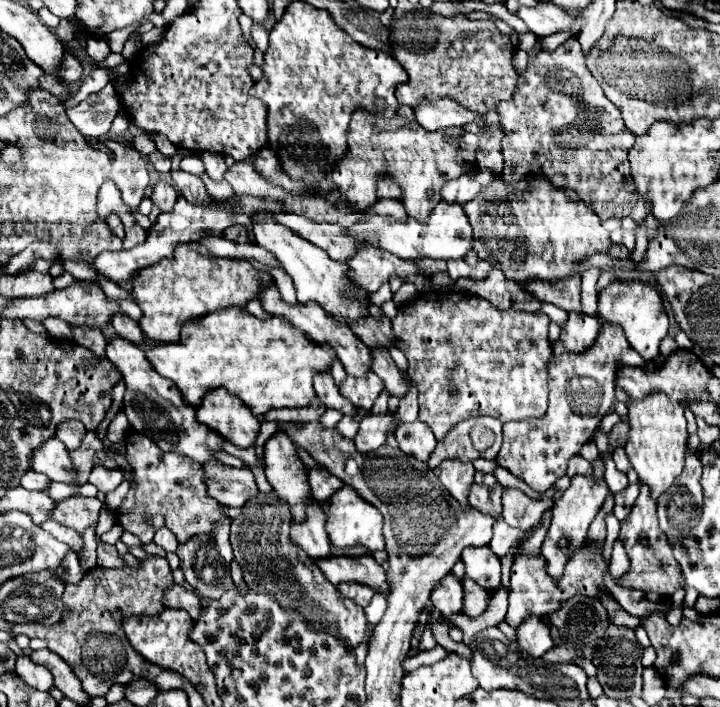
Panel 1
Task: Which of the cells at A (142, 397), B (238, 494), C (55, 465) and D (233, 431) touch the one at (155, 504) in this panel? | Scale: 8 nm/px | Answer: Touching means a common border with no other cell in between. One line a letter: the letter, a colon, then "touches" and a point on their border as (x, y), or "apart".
A: touches (167, 451)
B: touches (207, 488)
C: apart
D: apart

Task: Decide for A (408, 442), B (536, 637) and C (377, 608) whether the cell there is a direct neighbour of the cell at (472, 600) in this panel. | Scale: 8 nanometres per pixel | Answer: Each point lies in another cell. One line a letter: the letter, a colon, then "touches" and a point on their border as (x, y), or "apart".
A: apart
B: apart
C: apart

